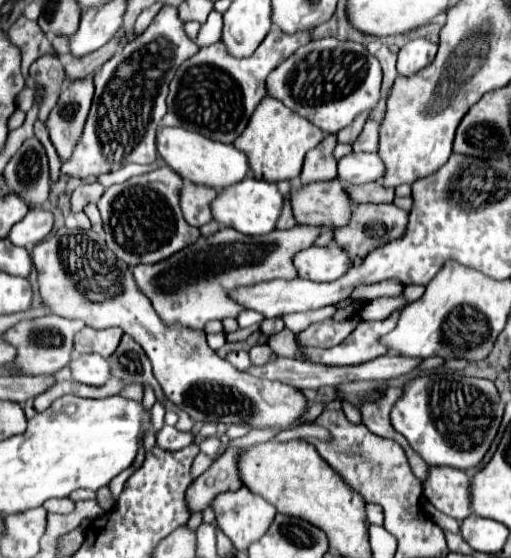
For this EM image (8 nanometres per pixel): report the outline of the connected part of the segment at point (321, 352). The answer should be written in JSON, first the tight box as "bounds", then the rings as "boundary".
{"bounds":[296,307,404,367],"boundary":[[[400,307],[398,311],[394,311],[388,319],[384,321],[360,321],[358,327],[352,331],[352,335],[348,335],[348,339],[344,339],[344,343],[336,345],[336,347],[330,347],[330,349],[318,349],[318,347],[308,347],[308,345],[302,345],[296,341],[296,347],[298,351],[304,355],[304,361],[310,361],[310,363],[320,363],[320,365],[338,365],[338,367],[344,367],[344,365],[356,365],[356,363],[364,363],[364,361],[372,361],[380,355],[386,355],[388,349],[380,343],[380,337],[384,337],[388,331],[392,331],[396,327],[396,319],[400,317],[400,311],[404,307]]]}

